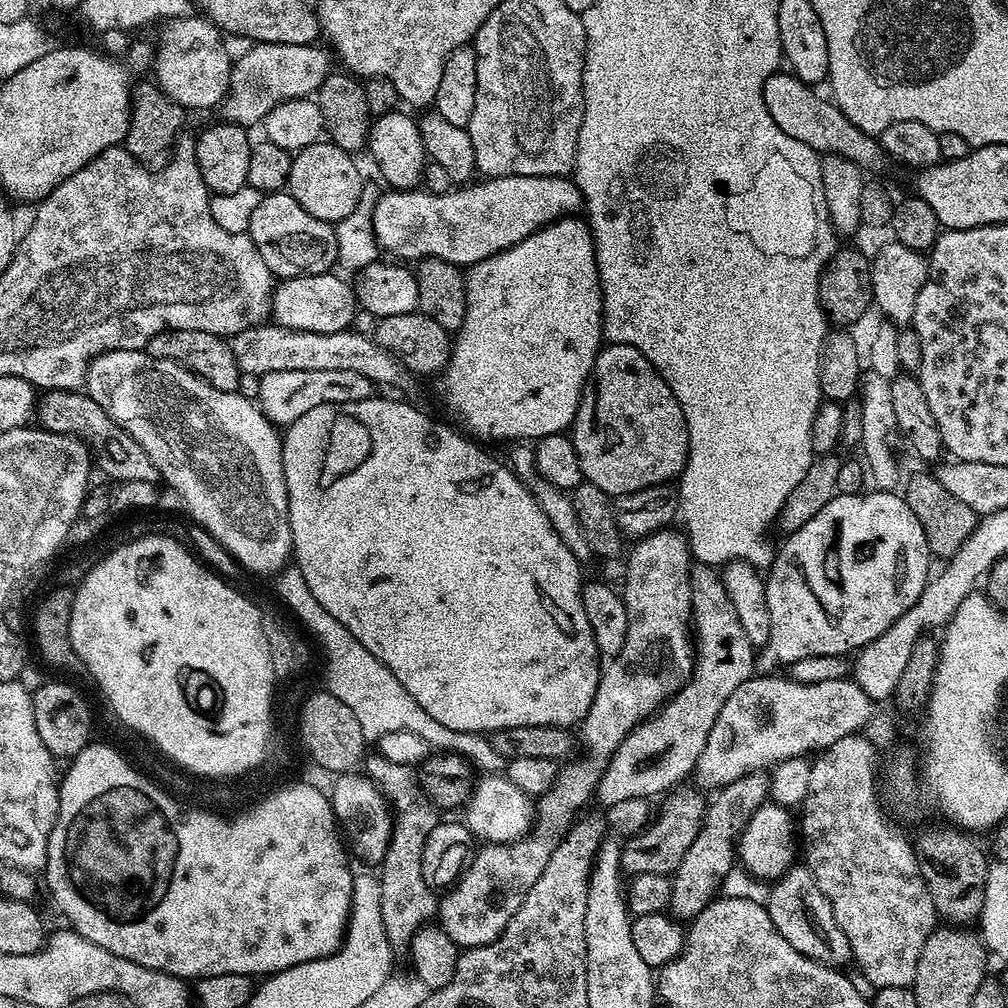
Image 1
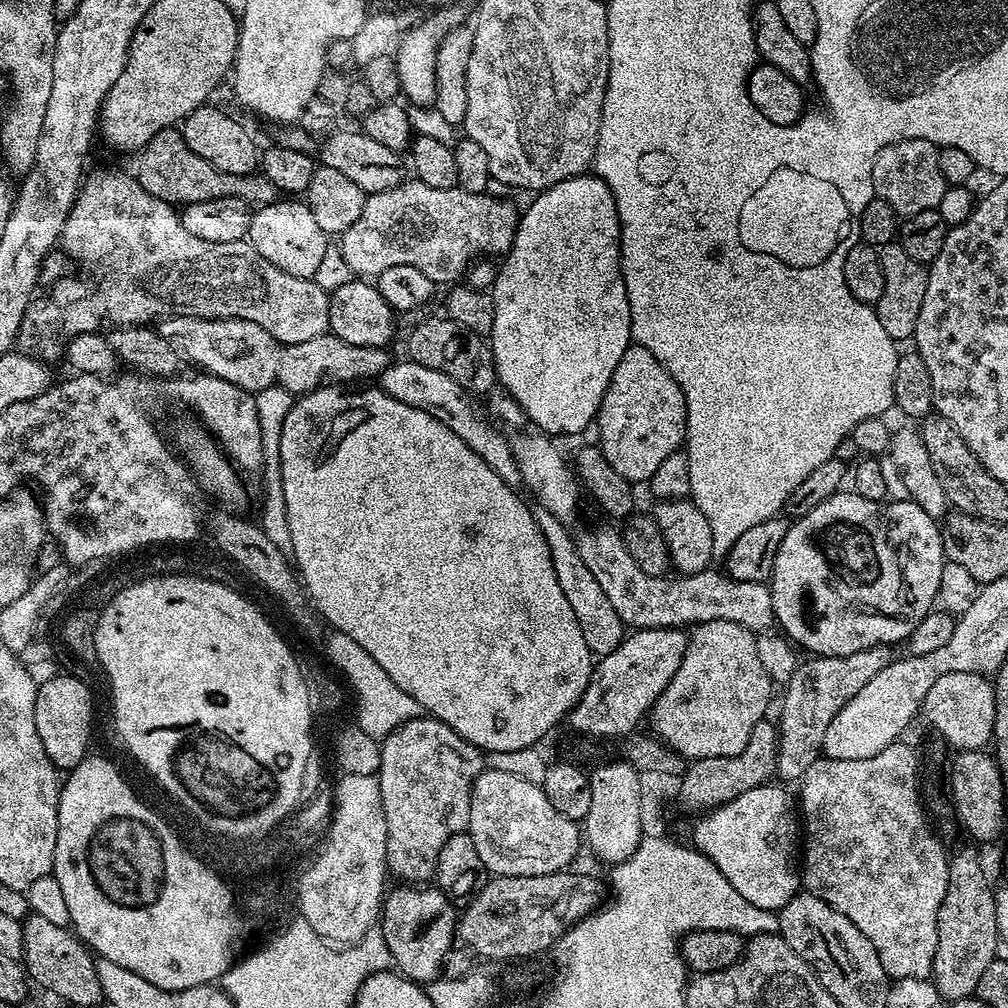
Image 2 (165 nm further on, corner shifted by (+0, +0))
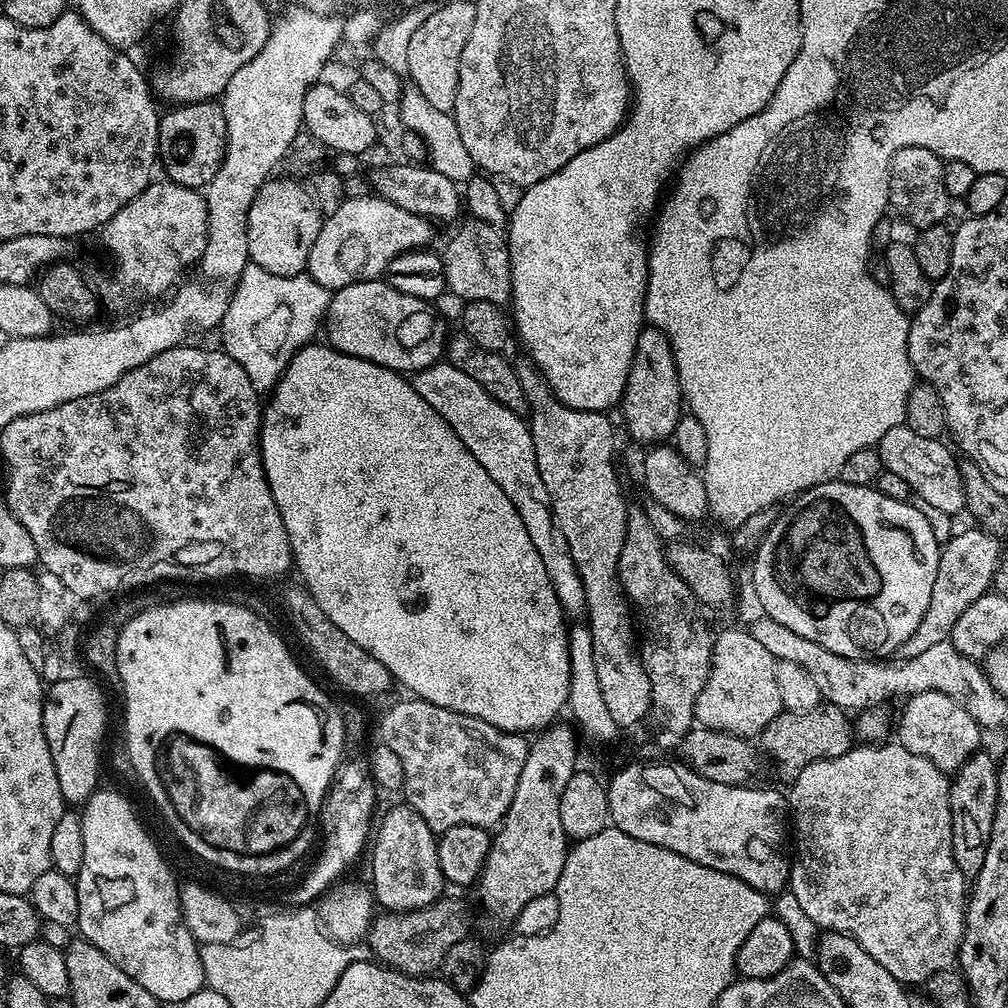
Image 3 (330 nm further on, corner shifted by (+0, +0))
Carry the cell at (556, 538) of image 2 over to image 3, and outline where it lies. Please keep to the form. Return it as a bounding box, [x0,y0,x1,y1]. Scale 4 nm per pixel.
[411,362,588,617]

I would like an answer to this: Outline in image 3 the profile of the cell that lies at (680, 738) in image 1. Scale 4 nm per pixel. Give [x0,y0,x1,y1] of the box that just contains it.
[695,628,782,738]

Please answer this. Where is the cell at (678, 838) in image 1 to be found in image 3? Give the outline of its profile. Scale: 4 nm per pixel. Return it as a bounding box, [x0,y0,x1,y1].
[758,702,854,782]

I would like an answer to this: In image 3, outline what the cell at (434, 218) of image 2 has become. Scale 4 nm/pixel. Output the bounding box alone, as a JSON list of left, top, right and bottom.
[307,195,433,290]

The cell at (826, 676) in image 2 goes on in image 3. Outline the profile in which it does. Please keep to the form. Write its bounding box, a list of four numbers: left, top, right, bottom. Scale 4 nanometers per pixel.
[899,526,1002,659]

